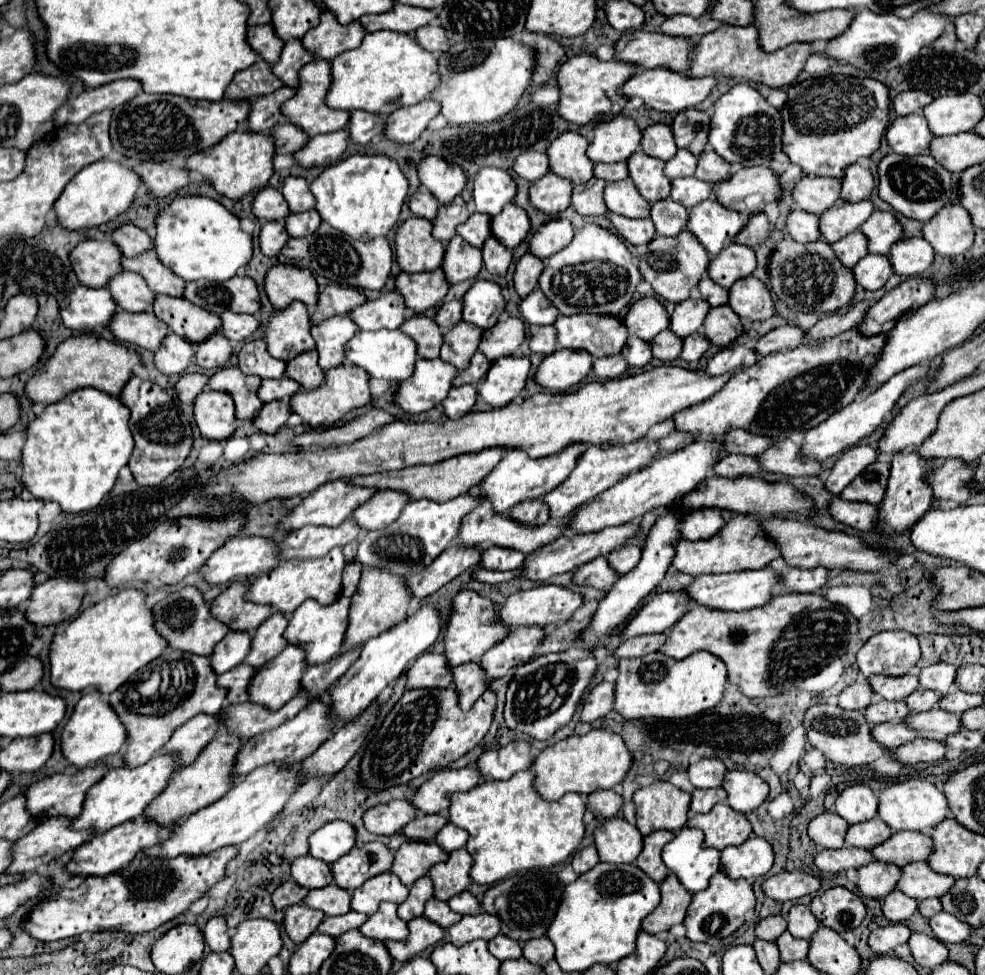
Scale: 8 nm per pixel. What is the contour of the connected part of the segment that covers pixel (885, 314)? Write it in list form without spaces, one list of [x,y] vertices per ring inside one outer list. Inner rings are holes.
[[[910,277],[892,291],[888,291],[880,301],[876,301],[856,329],[866,337],[886,335],[888,329],[894,327],[894,321],[898,321],[904,313],[926,305],[932,299],[932,295],[934,283],[930,279]]]

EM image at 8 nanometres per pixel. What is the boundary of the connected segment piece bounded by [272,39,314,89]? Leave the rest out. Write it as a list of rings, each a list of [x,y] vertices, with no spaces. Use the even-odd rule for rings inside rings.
[[[292,39],[284,45],[280,61],[276,65],[272,65],[272,73],[276,77],[280,77],[280,81],[284,81],[286,87],[294,89],[298,85],[300,67],[304,67],[312,59],[314,59],[314,55],[308,53],[298,39]]]

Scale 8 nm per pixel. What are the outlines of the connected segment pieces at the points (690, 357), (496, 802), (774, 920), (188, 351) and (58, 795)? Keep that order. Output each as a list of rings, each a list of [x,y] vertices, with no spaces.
[[[694,333],[684,339],[684,347],[682,347],[680,357],[686,361],[698,361],[706,353],[708,347],[710,347],[708,337],[704,337],[704,333]]]
[[[530,769],[508,781],[486,779],[466,793],[452,795],[450,821],[470,833],[468,853],[474,857],[470,877],[480,885],[492,885],[514,871],[552,867],[564,863],[584,839],[586,799],[580,793],[566,793],[560,801],[544,801],[534,791]]]
[[[770,915],[756,925],[756,935],[758,939],[764,939],[764,941],[776,941],[786,931],[786,925],[788,925],[786,917]]]
[[[170,333],[168,339],[164,339],[162,347],[156,351],[156,367],[166,375],[180,375],[190,367],[192,357],[194,345]]]
[[[88,767],[88,769],[82,769],[82,771],[68,771],[68,773],[56,773],[52,777],[46,777],[42,781],[36,781],[32,783],[24,797],[26,797],[26,809],[36,815],[36,817],[68,817],[68,819],[74,819],[78,817],[78,813],[82,811],[82,803],[84,803],[84,795],[86,791],[98,783],[102,779],[106,771],[102,767]]]

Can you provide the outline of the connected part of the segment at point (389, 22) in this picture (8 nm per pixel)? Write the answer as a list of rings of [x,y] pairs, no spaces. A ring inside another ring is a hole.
[[[396,3],[390,11],[378,13],[378,15],[364,15],[358,19],[358,23],[368,31],[398,31],[398,33],[414,33],[418,27],[428,25],[430,21],[436,19],[434,11],[428,9],[412,9],[408,5]]]

